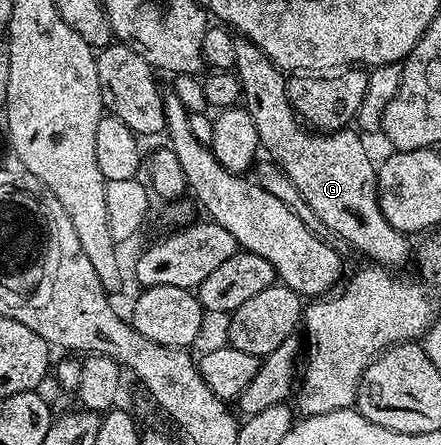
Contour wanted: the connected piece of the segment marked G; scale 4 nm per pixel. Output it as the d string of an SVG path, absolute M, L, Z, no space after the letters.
M240 35L234 36L235 43L235 63L233 64L232 72L236 74L238 81L241 84L241 99L243 100L243 108L247 111L247 115L251 115L251 120L255 123L255 131L259 131L259 146L262 150L269 152L268 160L277 168L283 170L291 179L291 183L299 191L299 195L303 195L303 199L307 203L307 207L311 207L311 211L315 211L315 215L319 215L319 219L323 219L323 223L327 223L327 227L331 231L335 231L335 235L340 237L340 240L345 245L349 244L351 248L358 249L365 257L370 257L370 262L376 263L382 267L394 267L393 265L405 265L411 261L411 253L409 257L409 241L410 238L406 234L401 233L395 227L391 227L387 223L387 219L383 219L383 211L377 206L377 175L375 172L375 161L369 158L369 153L365 150L365 145L362 134L354 131L352 128L336 129L333 133L322 133L314 131L312 128L306 127L297 112L293 110L293 104L289 101L289 86L287 84L286 74L277 64L271 59L267 59L267 55L263 55L263 51L255 43L251 43L247 38Z

